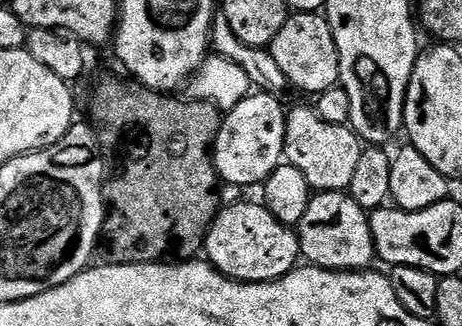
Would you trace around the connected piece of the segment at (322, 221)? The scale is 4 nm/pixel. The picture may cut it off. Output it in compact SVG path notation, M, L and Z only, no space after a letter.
M319 191L311 194L308 209L304 209L304 217L296 224L298 244L302 250L301 258L307 264L324 267L328 271L364 271L375 262L374 242L370 229L368 212L359 203L341 191Z

